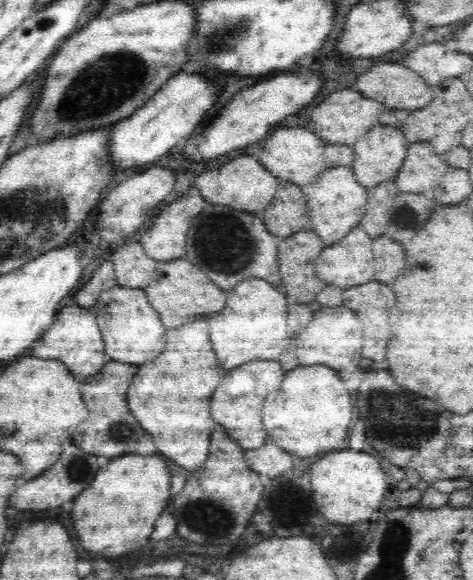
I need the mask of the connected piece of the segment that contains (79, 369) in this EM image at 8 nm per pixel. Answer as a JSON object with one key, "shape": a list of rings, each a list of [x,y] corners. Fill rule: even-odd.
{"shape":[[[79,305],[63,307],[57,314],[57,320],[50,324],[51,328],[43,334],[43,338],[33,343],[33,358],[39,360],[59,360],[61,364],[67,364],[67,368],[73,372],[75,380],[83,384],[91,382],[93,376],[105,366],[105,342],[101,338],[101,332],[97,328],[95,316],[91,311]]]}

